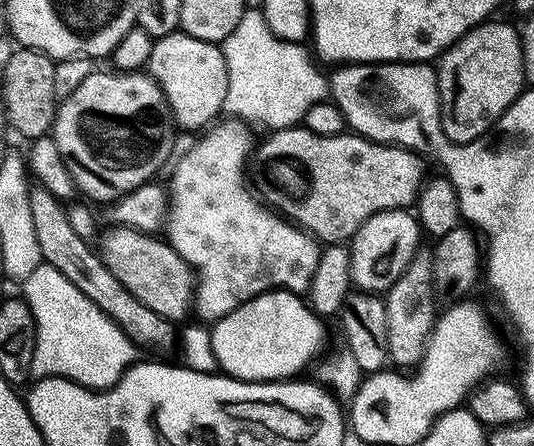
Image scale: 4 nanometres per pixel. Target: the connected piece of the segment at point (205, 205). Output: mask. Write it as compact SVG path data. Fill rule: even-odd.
M236 119L224 121L223 125L214 124L186 157L176 162L171 208L167 214L167 240L199 278L195 290L195 313L209 321L205 323L219 322L256 297L283 291L286 285L289 285L284 291L286 293L308 294L323 254L322 246L304 229L286 223L272 208L266 207L260 200L257 202L249 194L245 173L247 177L247 166L255 152L255 140L242 122Z

